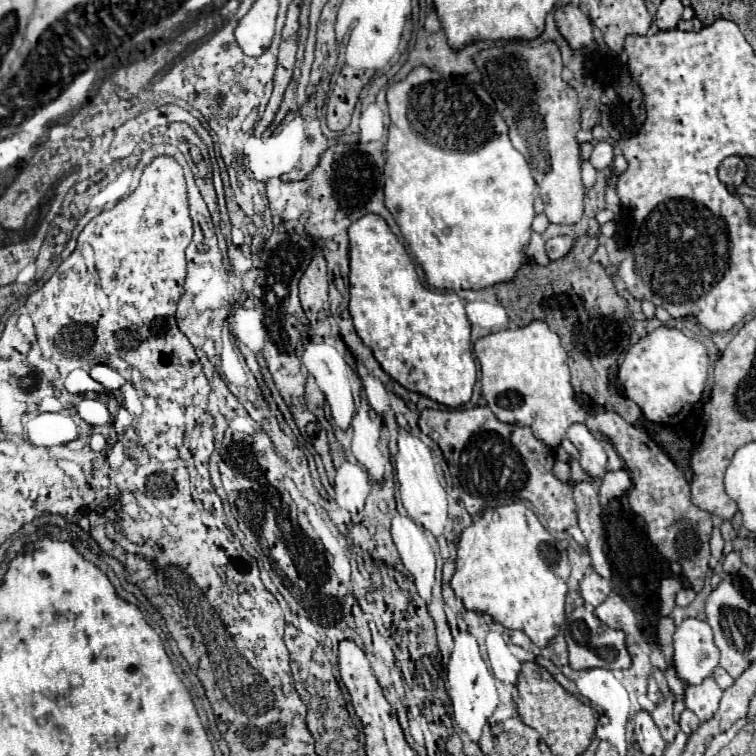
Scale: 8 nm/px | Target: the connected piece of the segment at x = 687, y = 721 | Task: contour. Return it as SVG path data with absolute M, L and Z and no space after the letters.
M684 708L682 710L682 714L680 714L680 730L682 732L686 732L686 734L692 734L692 732L696 732L698 730L698 726L700 726L700 720L698 720L698 716L692 712L692 710L688 710L688 708Z

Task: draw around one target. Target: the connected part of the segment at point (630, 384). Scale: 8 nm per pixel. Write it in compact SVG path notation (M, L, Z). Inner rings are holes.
M660 326L658 330L640 338L626 354L618 378L624 386L626 396L640 406L644 416L656 424L670 424L670 418L678 416L684 408L684 415L704 392L708 372L708 354L702 342L684 336L680 330Z

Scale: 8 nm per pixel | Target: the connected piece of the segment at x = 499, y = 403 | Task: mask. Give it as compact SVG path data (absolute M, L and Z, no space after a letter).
M532 320L528 326L502 330L480 338L474 354L482 370L482 396L500 422L530 426L536 438L556 448L566 436L572 422L586 422L586 410L574 396L568 372L568 354L560 344L560 336L544 322Z

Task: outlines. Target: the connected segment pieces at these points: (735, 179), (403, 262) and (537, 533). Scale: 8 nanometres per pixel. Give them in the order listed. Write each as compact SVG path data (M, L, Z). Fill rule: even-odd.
M730 156L726 158L720 168L718 168L718 178L724 182L728 188L734 188L744 182L746 178L746 164L742 162L740 156Z
M366 214L352 222L348 228L350 241L350 300L348 310L354 320L358 336L370 346L374 358L382 370L402 384L406 390L432 398L448 408L460 408L472 398L472 388L476 384L476 364L471 350L471 324L464 312L464 300L454 292L434 292L422 286L414 262L410 260L406 248L392 234L384 218L376 214Z
M512 502L484 510L478 520L464 528L450 586L468 610L490 614L502 626L524 632L542 648L558 634L564 622L568 576L566 542L552 538L524 504Z

